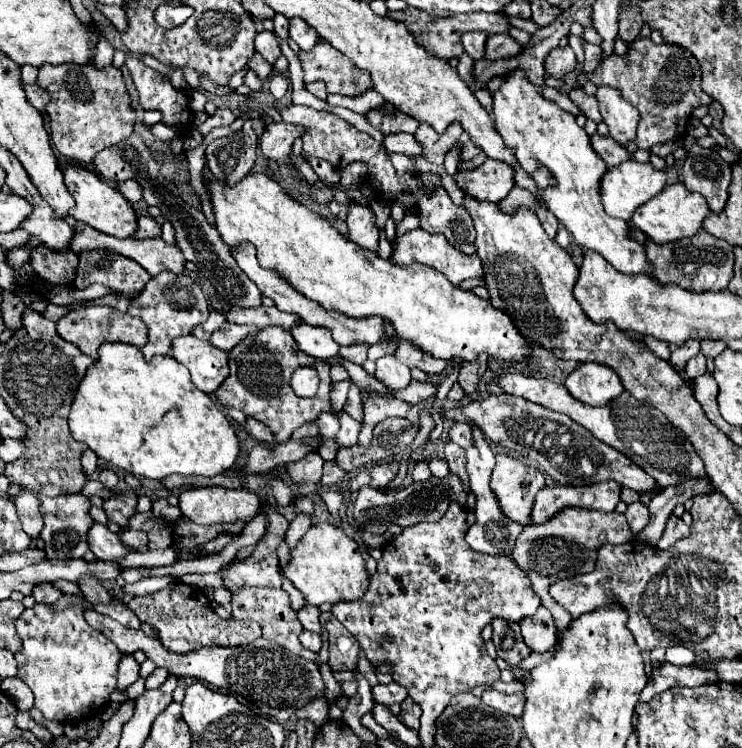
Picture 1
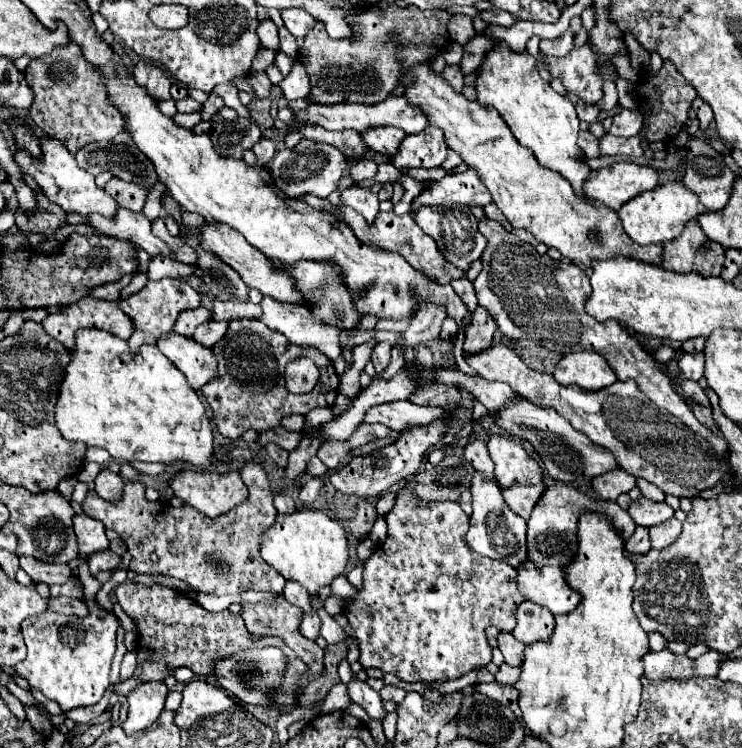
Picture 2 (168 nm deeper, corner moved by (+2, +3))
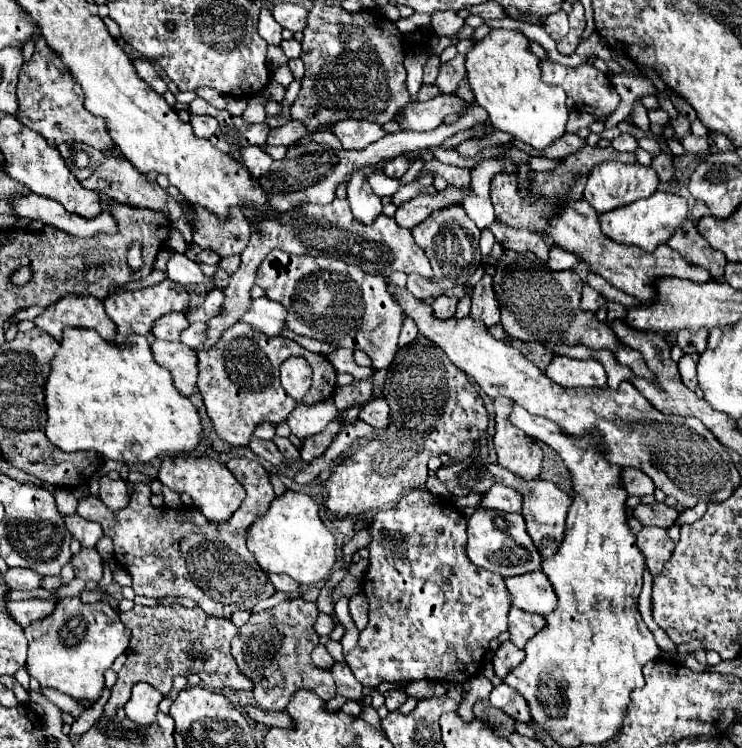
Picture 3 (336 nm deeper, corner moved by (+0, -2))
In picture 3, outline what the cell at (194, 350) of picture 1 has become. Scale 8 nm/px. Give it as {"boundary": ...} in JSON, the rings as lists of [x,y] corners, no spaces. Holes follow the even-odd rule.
{"boundary":[[[151,340],[151,352],[159,366],[167,368],[179,394],[191,396],[197,386],[197,354],[181,342]]]}

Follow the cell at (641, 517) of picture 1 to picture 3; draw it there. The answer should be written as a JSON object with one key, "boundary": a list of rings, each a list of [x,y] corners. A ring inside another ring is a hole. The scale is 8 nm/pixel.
{"boundary":[[[639,504],[635,510],[633,510],[633,516],[639,518],[645,526],[659,526],[659,528],[669,528],[673,524],[673,520],[677,518],[677,510],[675,508],[669,508],[667,504],[653,504],[653,506],[647,506],[647,504]]]}

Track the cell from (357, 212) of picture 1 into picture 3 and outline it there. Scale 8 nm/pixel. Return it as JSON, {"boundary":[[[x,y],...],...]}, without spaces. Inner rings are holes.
{"boundary":[[[355,172],[347,182],[347,200],[351,204],[353,216],[363,222],[371,224],[375,216],[381,214],[381,198],[373,192],[373,188],[367,182],[367,174]]]}

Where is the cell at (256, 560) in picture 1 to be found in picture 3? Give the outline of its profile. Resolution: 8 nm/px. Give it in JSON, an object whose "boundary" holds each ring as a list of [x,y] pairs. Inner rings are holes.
{"boundary":[[[231,458],[227,462],[227,468],[233,472],[233,476],[241,482],[245,488],[247,496],[239,510],[229,520],[223,522],[211,522],[207,520],[199,508],[195,506],[183,506],[183,508],[153,508],[149,502],[151,490],[145,484],[135,484],[135,494],[131,496],[127,508],[123,510],[109,510],[97,496],[83,498],[79,502],[77,514],[83,516],[85,520],[97,522],[103,528],[103,534],[113,540],[113,550],[115,550],[115,560],[121,564],[133,578],[133,590],[135,594],[141,596],[151,596],[151,598],[163,598],[163,596],[187,596],[193,602],[197,602],[207,614],[217,616],[217,618],[229,618],[235,610],[251,610],[259,600],[265,600],[275,594],[275,588],[267,580],[267,574],[259,568],[257,560],[245,546],[245,530],[251,522],[255,522],[263,512],[267,512],[271,500],[275,498],[275,492],[269,484],[269,474],[267,470],[257,462],[249,458]]]}

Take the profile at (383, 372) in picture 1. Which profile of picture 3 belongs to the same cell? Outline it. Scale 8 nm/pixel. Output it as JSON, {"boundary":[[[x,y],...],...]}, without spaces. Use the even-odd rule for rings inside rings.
{"boundary":[[[271,250],[265,260],[259,264],[255,284],[265,290],[265,296],[273,302],[279,302],[287,310],[285,326],[295,334],[315,338],[325,344],[333,344],[337,348],[363,350],[375,370],[387,368],[397,352],[397,338],[403,324],[403,310],[387,292],[387,282],[379,274],[367,274],[353,264],[345,264],[343,260],[333,260],[325,256],[295,256],[283,250]]]}

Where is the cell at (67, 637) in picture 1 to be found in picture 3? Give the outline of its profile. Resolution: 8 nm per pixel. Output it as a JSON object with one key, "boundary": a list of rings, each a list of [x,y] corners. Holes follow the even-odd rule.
{"boundary":[[[69,596],[57,600],[57,606],[49,616],[31,622],[25,628],[25,636],[29,642],[27,672],[37,678],[41,686],[55,688],[75,700],[91,702],[101,698],[105,670],[111,668],[115,658],[129,646],[129,632],[119,620],[119,612],[107,602],[83,604],[79,598]]]}

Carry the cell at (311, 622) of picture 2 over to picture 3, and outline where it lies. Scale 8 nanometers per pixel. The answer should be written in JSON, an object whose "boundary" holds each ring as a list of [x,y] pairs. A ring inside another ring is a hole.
{"boundary":[[[321,614],[319,618],[317,618],[317,622],[315,622],[315,632],[319,634],[319,636],[327,636],[327,634],[331,634],[331,630],[333,630],[333,620],[331,620],[331,616],[327,616],[327,614]]]}

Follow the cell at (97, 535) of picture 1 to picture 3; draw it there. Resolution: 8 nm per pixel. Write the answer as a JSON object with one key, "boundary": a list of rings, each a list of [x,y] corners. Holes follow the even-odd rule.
{"boundary":[[[77,514],[65,516],[65,526],[71,532],[71,536],[81,542],[83,548],[95,548],[97,540],[103,536],[103,530],[99,528],[99,524],[87,522],[87,520],[79,518]]]}

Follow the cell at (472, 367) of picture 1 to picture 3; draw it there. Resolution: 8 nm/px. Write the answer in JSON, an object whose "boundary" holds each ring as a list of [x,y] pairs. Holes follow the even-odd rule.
{"boundary":[[[485,274],[473,290],[471,318],[483,320],[485,326],[493,326],[493,324],[499,324],[499,314],[501,314],[501,310],[499,310],[499,302],[497,302],[497,296],[493,290],[493,278],[489,274]]]}

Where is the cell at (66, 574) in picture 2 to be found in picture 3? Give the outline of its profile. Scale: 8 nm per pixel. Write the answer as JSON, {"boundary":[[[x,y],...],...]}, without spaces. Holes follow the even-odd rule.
{"boundary":[[[9,568],[1,572],[1,578],[9,590],[35,590],[41,584],[41,576],[25,568]]]}

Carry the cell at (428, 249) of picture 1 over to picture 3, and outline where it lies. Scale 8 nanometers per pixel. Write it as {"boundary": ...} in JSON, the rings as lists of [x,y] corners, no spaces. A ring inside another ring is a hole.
{"boundary":[[[335,198],[331,204],[327,206],[315,206],[315,204],[303,204],[297,206],[293,210],[287,210],[285,214],[277,216],[277,218],[263,218],[253,230],[251,230],[251,238],[247,248],[241,252],[241,266],[237,272],[231,274],[229,286],[223,290],[225,292],[225,302],[221,306],[221,312],[217,316],[213,316],[211,320],[207,320],[207,340],[203,342],[199,350],[209,350],[217,344],[219,336],[231,326],[235,324],[241,314],[247,310],[247,304],[251,302],[251,294],[249,290],[255,284],[255,272],[259,268],[259,264],[263,262],[263,256],[267,256],[267,252],[271,248],[283,248],[285,252],[291,254],[309,254],[309,256],[327,256],[327,258],[335,258],[335,260],[343,260],[349,264],[359,266],[363,272],[371,272],[371,274],[381,274],[385,278],[389,278],[395,270],[401,270],[405,274],[421,274],[425,278],[431,278],[431,266],[429,260],[425,256],[425,252],[413,242],[413,236],[407,228],[397,226],[395,218],[389,218],[385,214],[377,216],[373,220],[371,226],[359,224],[349,210],[349,202],[347,200],[339,200]]]}

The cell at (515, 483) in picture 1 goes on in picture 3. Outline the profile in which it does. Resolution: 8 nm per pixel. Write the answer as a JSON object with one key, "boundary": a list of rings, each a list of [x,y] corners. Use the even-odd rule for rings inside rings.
{"boundary":[[[505,396],[495,398],[495,420],[497,420],[497,432],[493,436],[497,462],[505,466],[507,470],[515,472],[517,476],[523,476],[527,480],[539,476],[539,468],[543,462],[543,450],[539,442],[527,434],[523,434],[519,428],[515,428],[509,420],[513,410],[513,400]]]}

